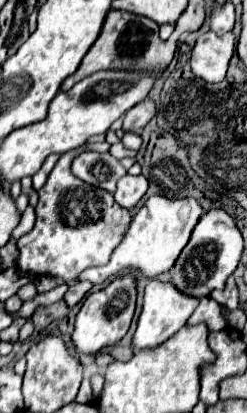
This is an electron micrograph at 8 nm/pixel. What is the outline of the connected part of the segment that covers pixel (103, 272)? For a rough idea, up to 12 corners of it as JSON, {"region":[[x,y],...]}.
{"region":[[195,199],[145,201],[109,263],[77,281],[169,271],[203,209]]}

